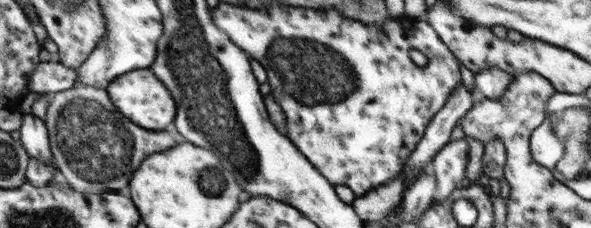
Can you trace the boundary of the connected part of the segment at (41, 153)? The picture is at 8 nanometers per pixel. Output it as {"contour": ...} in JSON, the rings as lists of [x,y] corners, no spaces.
{"contour":[[[32,113],[23,114],[19,131],[22,145],[29,153],[29,157],[38,158],[47,164],[52,164],[53,153],[51,152],[45,121]]]}

